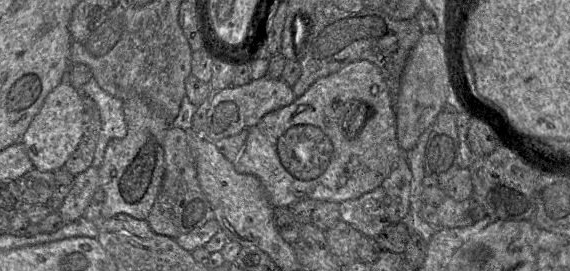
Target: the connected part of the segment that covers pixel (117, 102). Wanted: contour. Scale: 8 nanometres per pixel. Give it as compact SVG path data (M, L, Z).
M93 76L81 86L80 91L92 98L100 114L101 127L92 162L92 166L99 168L103 162L108 142L113 138L123 138L127 133L123 100L105 92L93 79Z

